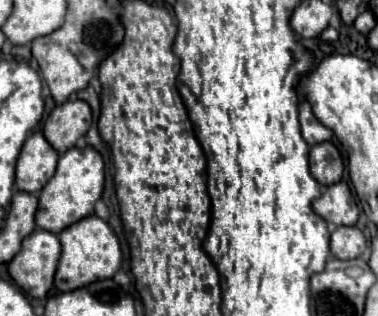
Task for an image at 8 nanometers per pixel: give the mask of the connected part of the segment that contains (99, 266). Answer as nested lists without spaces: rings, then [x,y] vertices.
[[[86,216],[80,222],[64,228],[60,234],[62,254],[58,260],[54,284],[60,292],[70,292],[74,288],[82,288],[86,284],[92,284],[94,280],[106,280],[112,278],[122,262],[122,252],[116,236],[112,234],[110,226],[100,220],[98,216]]]

